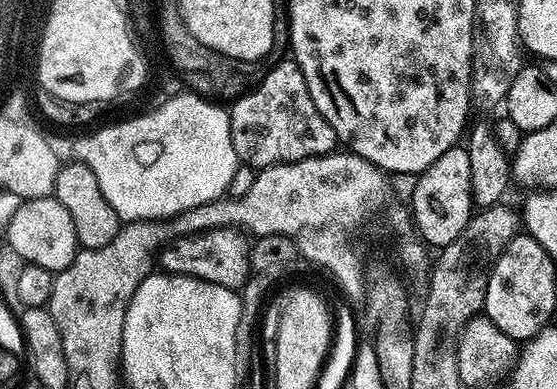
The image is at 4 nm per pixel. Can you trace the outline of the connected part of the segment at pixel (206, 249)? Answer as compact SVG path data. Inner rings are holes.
M209 229L206 233L189 233L185 237L177 237L174 241L167 242L162 246L158 254L159 261L164 270L174 273L180 277L196 277L209 283L217 283L226 289L242 290L243 285L251 273L251 264L249 263L249 241L238 229Z

